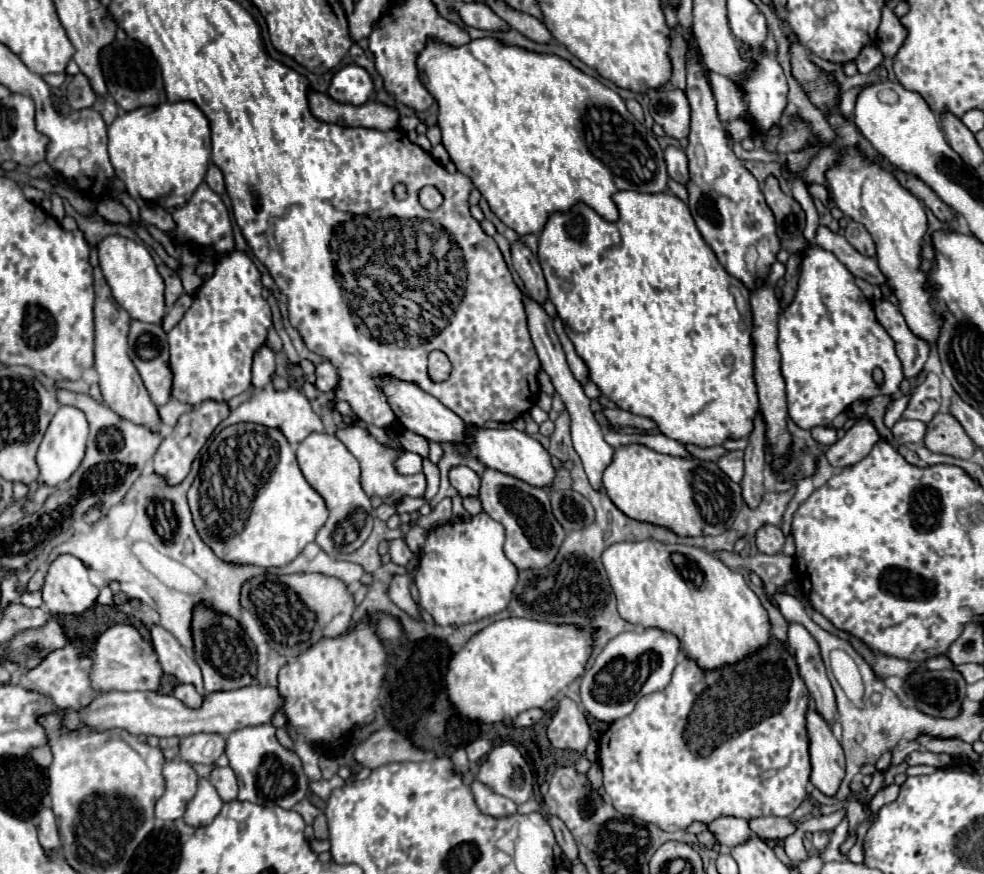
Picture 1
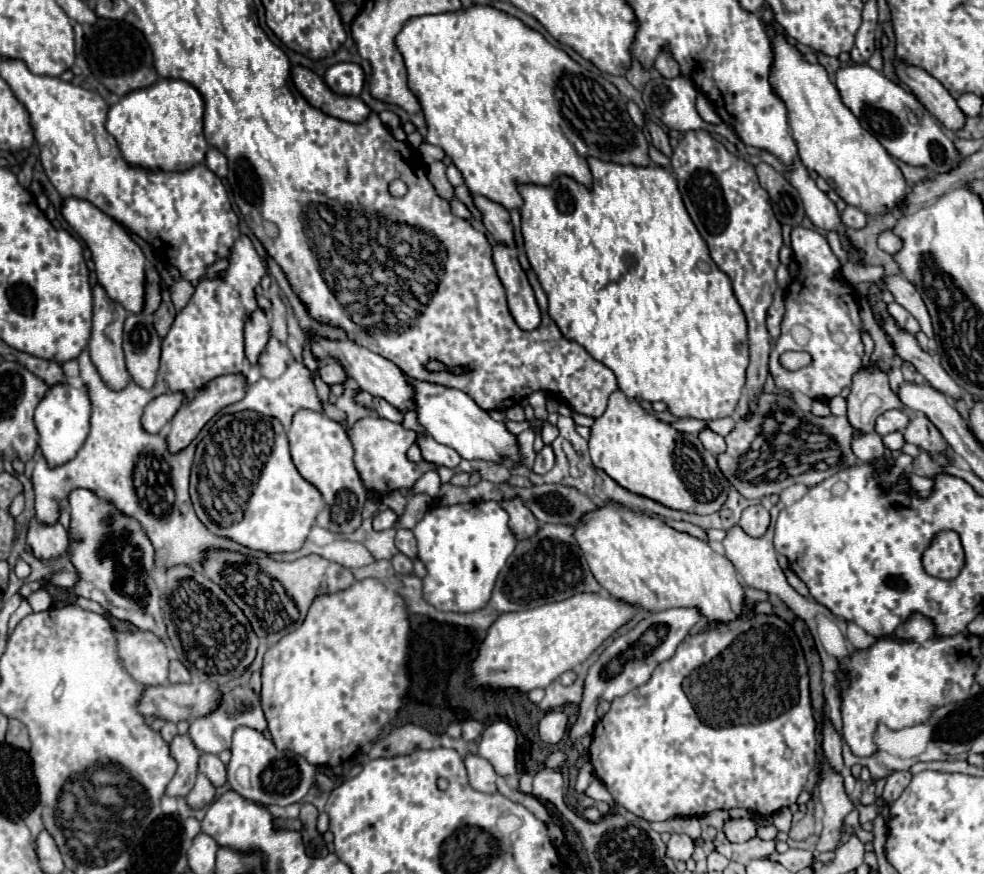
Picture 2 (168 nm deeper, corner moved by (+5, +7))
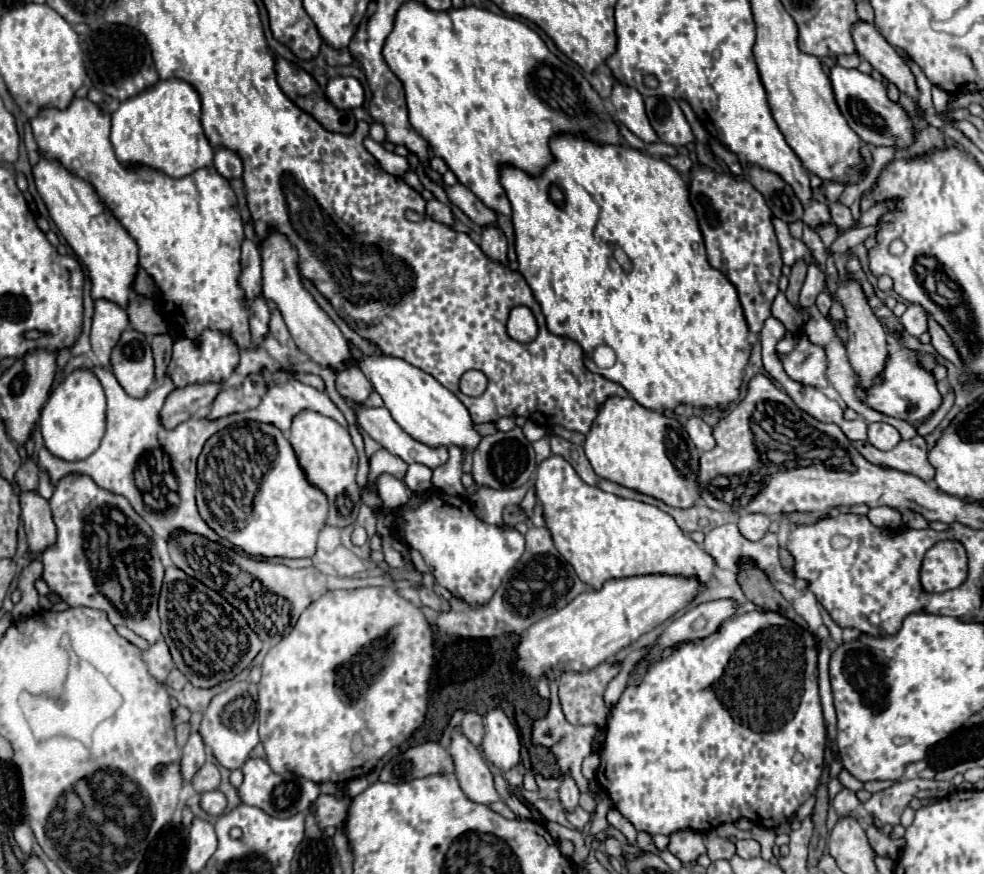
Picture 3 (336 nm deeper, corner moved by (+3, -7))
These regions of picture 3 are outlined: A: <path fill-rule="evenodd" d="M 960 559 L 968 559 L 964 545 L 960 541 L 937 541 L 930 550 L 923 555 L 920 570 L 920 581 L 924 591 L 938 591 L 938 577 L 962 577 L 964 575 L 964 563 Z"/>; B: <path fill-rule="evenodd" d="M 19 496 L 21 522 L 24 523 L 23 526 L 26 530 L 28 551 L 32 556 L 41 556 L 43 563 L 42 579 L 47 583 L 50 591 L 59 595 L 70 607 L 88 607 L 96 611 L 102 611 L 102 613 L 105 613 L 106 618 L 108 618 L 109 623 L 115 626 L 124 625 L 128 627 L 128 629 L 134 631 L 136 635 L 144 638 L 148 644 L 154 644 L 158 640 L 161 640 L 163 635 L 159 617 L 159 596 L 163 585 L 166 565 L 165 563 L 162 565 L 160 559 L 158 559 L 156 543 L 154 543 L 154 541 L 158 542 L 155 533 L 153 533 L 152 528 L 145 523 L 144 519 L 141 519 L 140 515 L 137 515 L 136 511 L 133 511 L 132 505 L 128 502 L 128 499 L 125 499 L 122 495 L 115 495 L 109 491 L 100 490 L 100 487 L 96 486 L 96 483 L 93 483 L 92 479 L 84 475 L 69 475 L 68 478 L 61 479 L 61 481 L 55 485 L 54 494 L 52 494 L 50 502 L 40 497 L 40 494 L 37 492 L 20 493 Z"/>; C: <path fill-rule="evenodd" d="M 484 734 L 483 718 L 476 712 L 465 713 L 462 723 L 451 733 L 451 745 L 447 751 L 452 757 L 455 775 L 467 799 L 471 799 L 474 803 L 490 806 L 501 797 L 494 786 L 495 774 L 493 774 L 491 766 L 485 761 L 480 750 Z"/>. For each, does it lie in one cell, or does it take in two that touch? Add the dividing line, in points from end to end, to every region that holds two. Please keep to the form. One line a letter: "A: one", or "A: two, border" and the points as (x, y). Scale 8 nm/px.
A: one
B: two, border (49, 502), (53, 523), (56, 528), (56, 538), (53, 545), (40, 555)
C: two, border (459, 727), (464, 737), (479, 749)

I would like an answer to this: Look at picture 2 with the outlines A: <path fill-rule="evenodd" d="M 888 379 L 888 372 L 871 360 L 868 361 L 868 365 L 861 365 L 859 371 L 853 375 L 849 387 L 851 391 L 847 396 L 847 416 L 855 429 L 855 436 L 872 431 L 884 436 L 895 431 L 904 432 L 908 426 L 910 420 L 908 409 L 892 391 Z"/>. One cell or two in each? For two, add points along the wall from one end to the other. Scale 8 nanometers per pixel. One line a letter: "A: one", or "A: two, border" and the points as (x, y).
A: two, border (907, 411), (889, 409), (882, 412), (874, 421), (874, 431)

